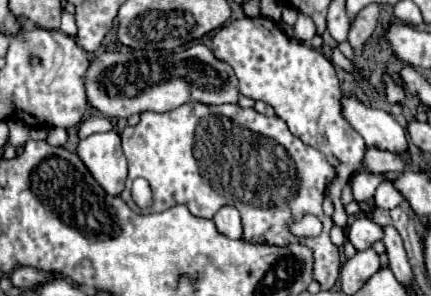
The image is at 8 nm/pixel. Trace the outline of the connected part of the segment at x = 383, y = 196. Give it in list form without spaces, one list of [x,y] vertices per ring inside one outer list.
[[[383,182],[377,188],[377,192],[375,192],[375,204],[377,204],[377,208],[391,210],[391,208],[397,208],[401,202],[403,202],[403,196],[401,196],[401,192],[391,182]]]

